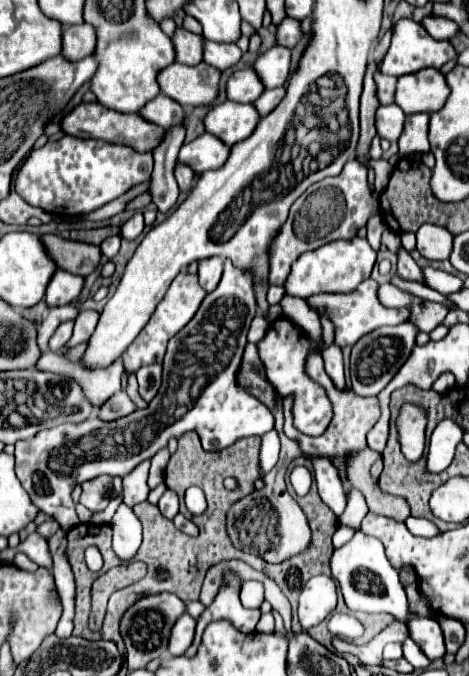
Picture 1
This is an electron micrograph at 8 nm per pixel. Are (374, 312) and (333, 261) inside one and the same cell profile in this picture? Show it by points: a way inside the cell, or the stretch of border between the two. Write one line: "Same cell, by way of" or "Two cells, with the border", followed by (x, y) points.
Two cells, with the border (306, 299), (322, 293), (353, 292), (361, 282), (370, 278)

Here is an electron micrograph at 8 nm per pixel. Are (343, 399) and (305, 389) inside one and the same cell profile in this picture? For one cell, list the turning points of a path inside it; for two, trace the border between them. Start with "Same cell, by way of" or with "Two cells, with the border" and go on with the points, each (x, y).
Two cells, with the border (321, 434), (325, 433), (333, 419), (332, 402), (329, 400), (325, 388), (318, 382), (312, 381), (312, 378), (306, 371), (309, 354), (320, 352)

